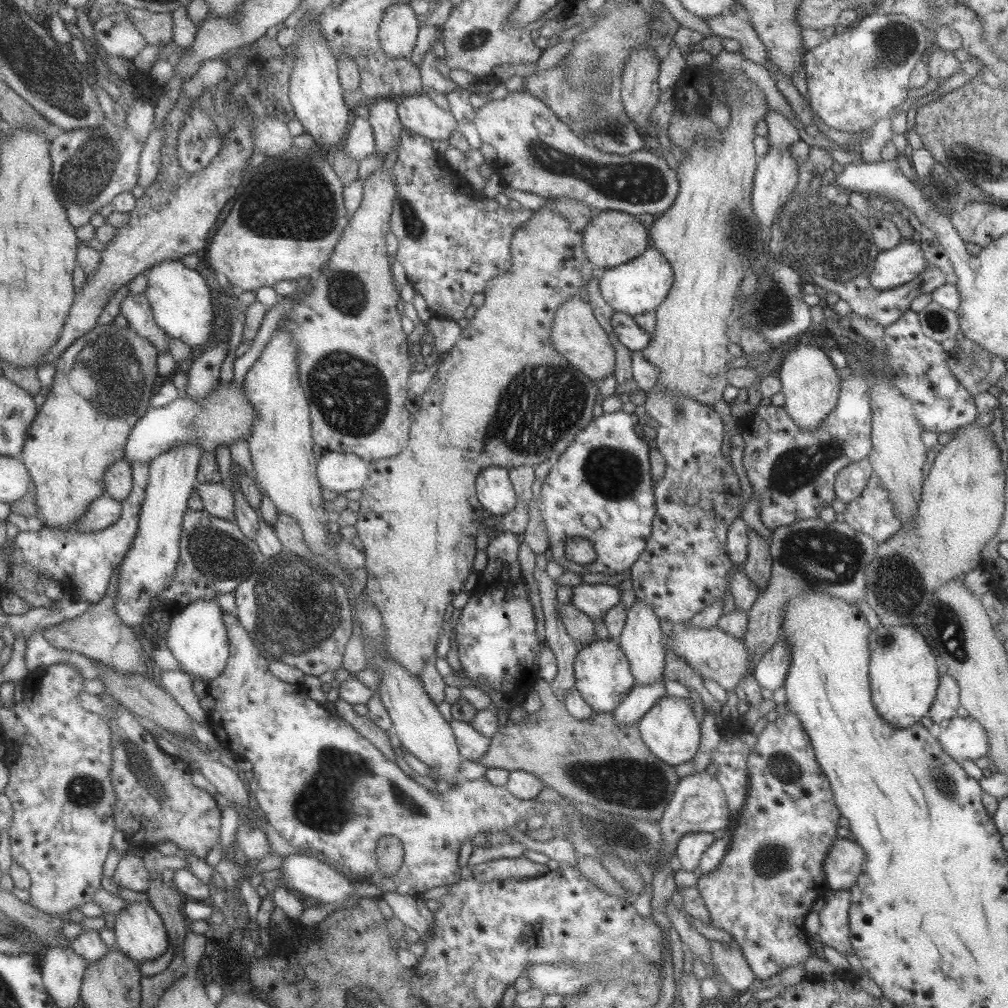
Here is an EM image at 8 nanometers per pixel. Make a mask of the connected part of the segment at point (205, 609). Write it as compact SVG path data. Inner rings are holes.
M195 600L183 607L168 622L165 642L171 651L178 668L194 678L207 678L211 682L225 668L228 655L228 638L222 621L222 612L218 605L210 600Z

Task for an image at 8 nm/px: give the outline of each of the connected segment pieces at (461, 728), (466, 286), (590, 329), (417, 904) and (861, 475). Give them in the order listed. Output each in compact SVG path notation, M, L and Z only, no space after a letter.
M451 719L448 723L452 728L461 759L467 761L481 759L488 750L490 738L477 732L468 722Z
M403 127L400 132L400 141L398 142L397 157L393 162L393 167L390 169L392 174L392 181L395 187L395 198L393 198L392 209L390 212L390 221L388 230L395 236L397 240L397 250L395 260L398 260L405 270L407 282L411 283L411 287L417 292L426 303L428 310L431 312L432 317L447 318L457 322L459 319L463 319L465 309L471 304L471 298L475 294L483 293L485 290L485 284L491 282L493 278L501 276L501 274L507 274L509 272L510 264L510 250L509 243L516 228L529 220L532 215L532 210L521 207L517 210L512 210L508 206L499 205L494 199L485 200L482 194L470 188L463 176L458 176L448 167L446 161L431 147L431 141L424 136L415 134L409 129Z
M579 296L571 297L561 303L553 315L553 323L549 328L549 344L557 354L561 354L575 369L585 374L592 381L599 381L614 371L614 350L607 334L597 324L591 308Z
M385 892L381 898L389 905L395 917L407 928L415 930L420 940L424 940L434 928L434 912L429 911L426 904L417 897Z
M867 457L857 462L851 462L837 472L834 478L834 496L845 505L853 499L859 498L872 474Z

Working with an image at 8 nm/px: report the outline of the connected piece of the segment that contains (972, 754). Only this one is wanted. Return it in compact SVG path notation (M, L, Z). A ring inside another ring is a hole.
M955 716L946 721L941 725L936 739L945 754L959 764L964 760L973 762L986 757L987 750L989 750L985 731L974 718L969 716Z

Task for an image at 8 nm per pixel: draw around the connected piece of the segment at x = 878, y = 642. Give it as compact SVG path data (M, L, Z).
M880 626L868 634L868 647L870 661L868 664L868 677L870 682L870 697L876 713L891 726L907 728L913 723L919 723L922 716L928 714L936 695L938 678L935 656L923 636L915 630L915 626Z

